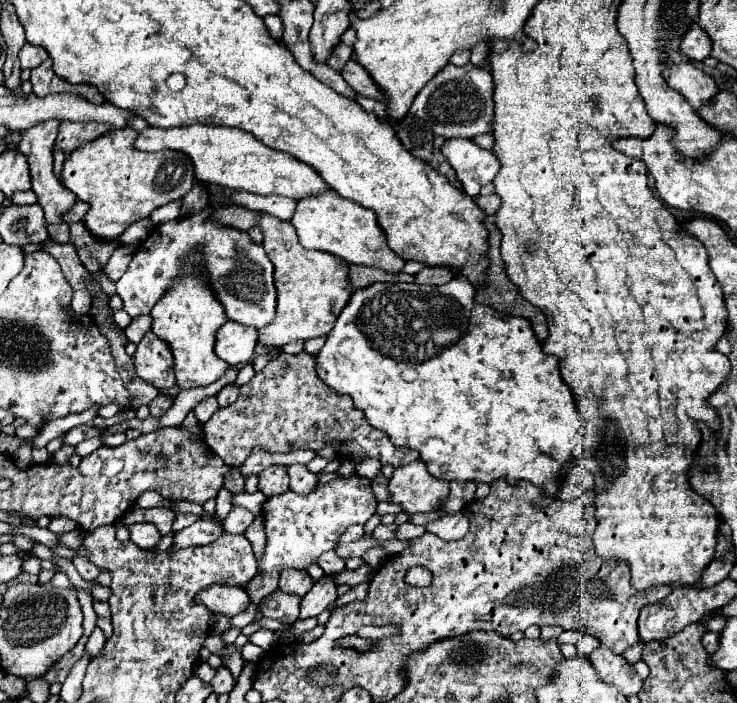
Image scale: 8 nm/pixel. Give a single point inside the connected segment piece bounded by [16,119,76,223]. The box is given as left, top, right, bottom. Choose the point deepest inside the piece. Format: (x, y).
(37, 142)

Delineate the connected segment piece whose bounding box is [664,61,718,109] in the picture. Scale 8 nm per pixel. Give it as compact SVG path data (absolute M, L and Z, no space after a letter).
M688 61L680 65L668 65L664 69L664 79L672 89L682 93L694 109L708 103L718 91L714 79Z

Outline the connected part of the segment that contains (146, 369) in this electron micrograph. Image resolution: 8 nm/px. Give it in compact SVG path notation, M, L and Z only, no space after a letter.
M148 331L138 343L132 359L136 375L158 391L172 389L176 385L176 377L172 373L172 351L152 331Z

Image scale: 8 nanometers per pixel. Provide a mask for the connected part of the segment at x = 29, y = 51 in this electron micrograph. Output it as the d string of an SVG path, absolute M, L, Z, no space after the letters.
M26 43L20 51L20 67L22 69L36 69L46 59L48 59L48 53L44 53L44 49L40 49L36 45Z

